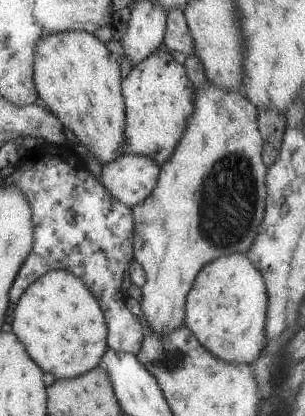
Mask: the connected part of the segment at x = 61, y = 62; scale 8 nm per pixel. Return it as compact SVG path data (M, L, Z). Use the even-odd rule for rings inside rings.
M84 31L46 34L36 42L34 48L32 82L40 104L49 114L54 114L58 118L61 127L74 134L76 144L84 146L86 152L93 154L101 166L118 158L124 144L125 107L121 94L119 63L96 36Z

